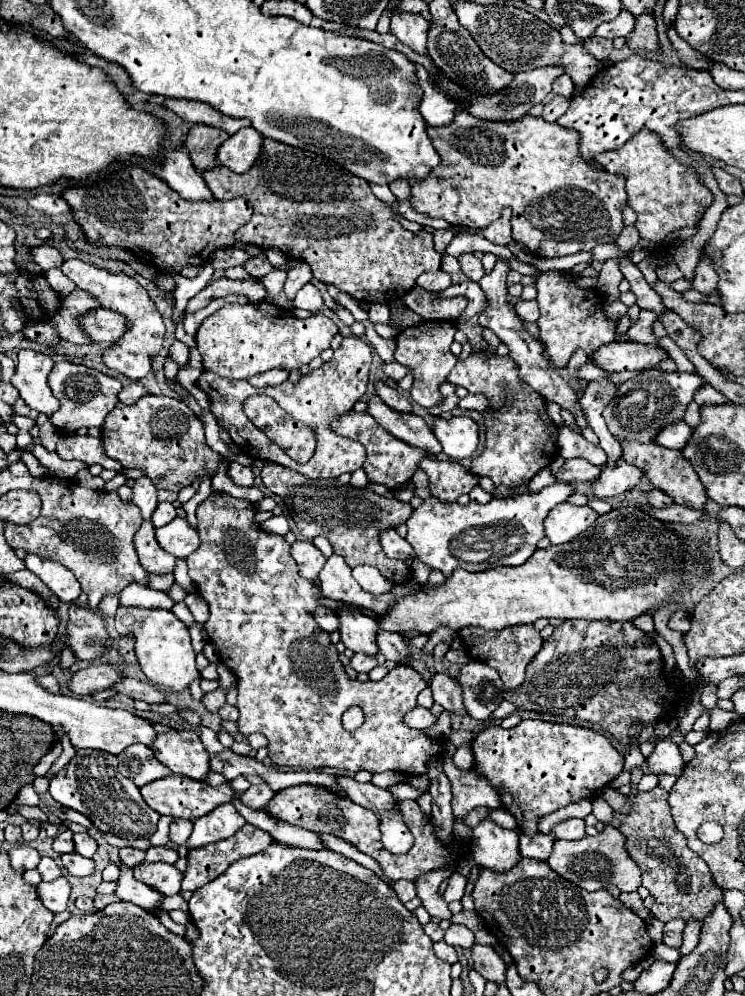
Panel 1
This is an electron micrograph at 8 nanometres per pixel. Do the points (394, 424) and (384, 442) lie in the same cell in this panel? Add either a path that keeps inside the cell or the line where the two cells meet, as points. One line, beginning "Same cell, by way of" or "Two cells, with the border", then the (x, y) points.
Two cells, with the border (367, 412), (390, 435), (394, 435), (396, 439), (404, 441), (404, 443), (412, 447), (425, 451), (427, 456)

